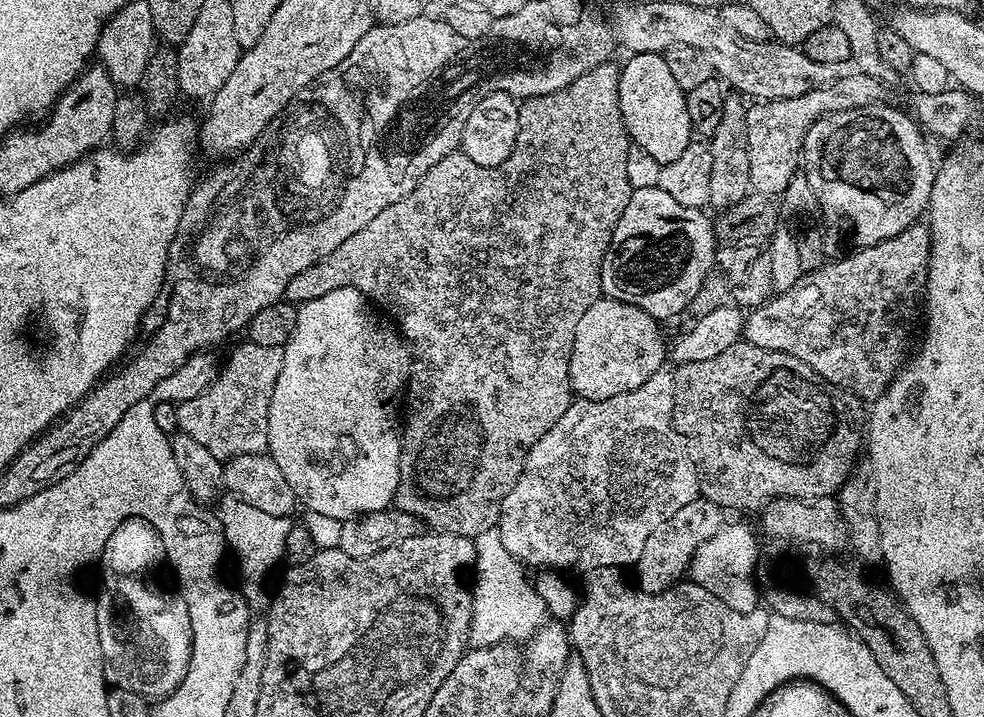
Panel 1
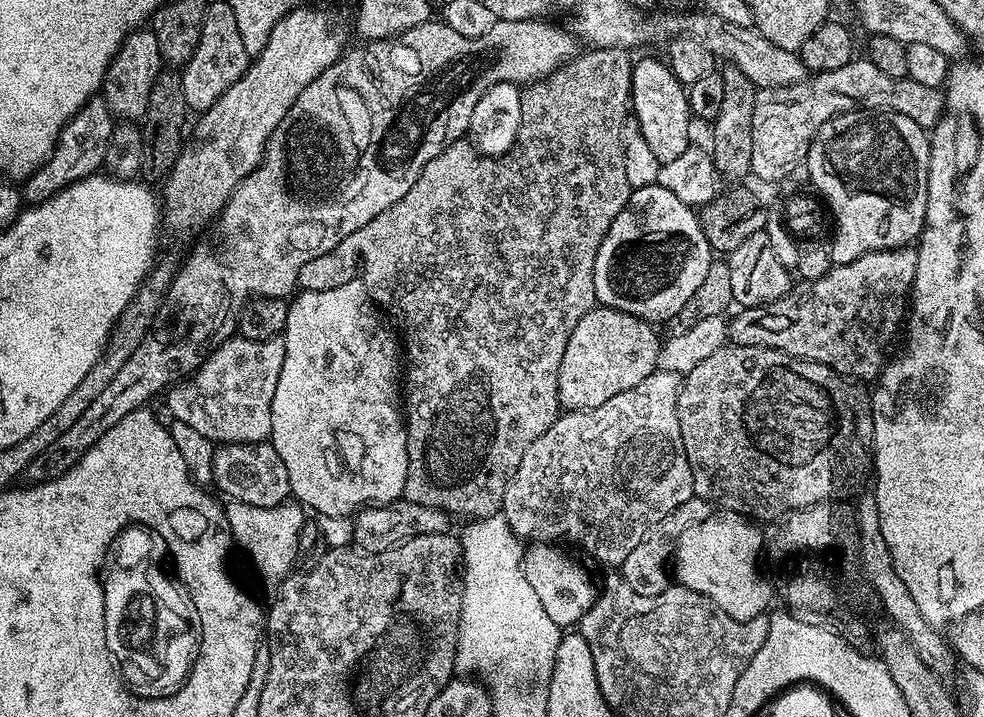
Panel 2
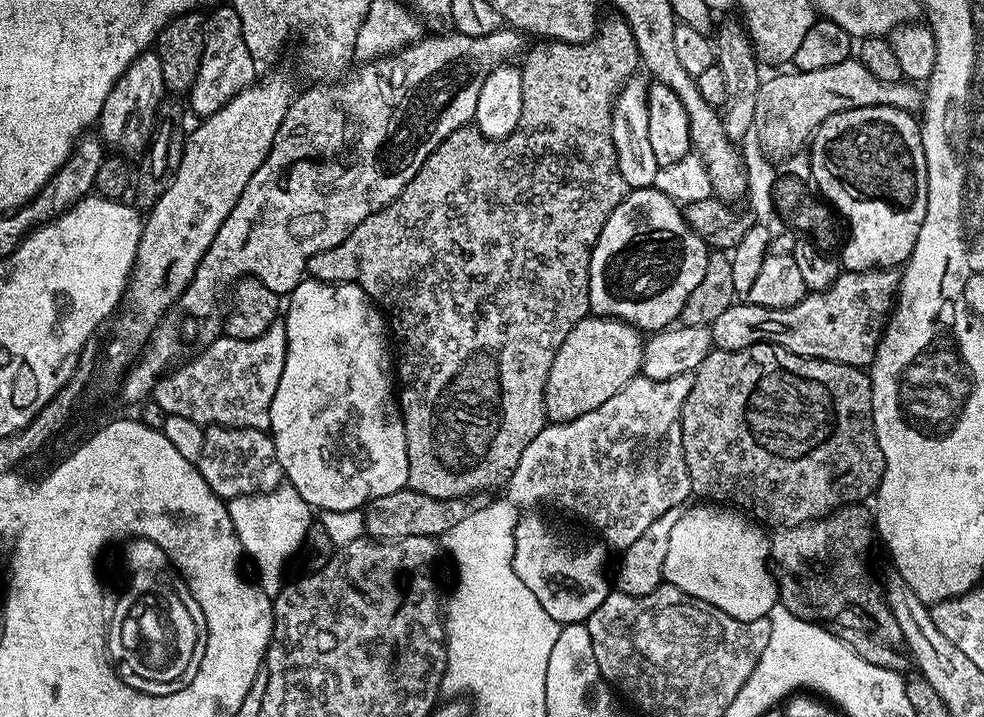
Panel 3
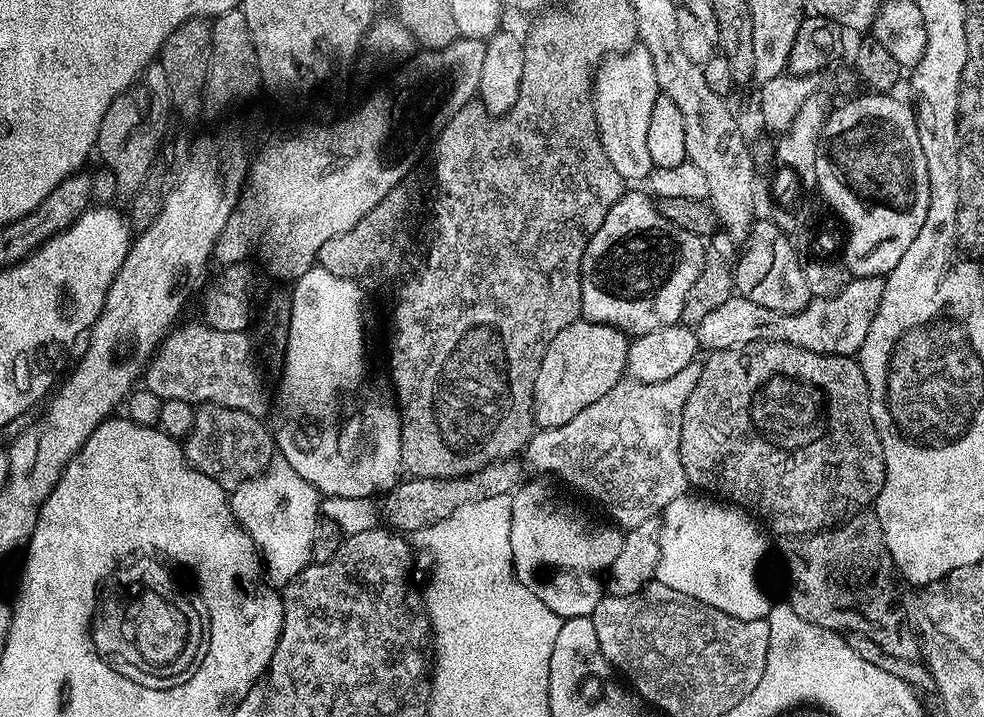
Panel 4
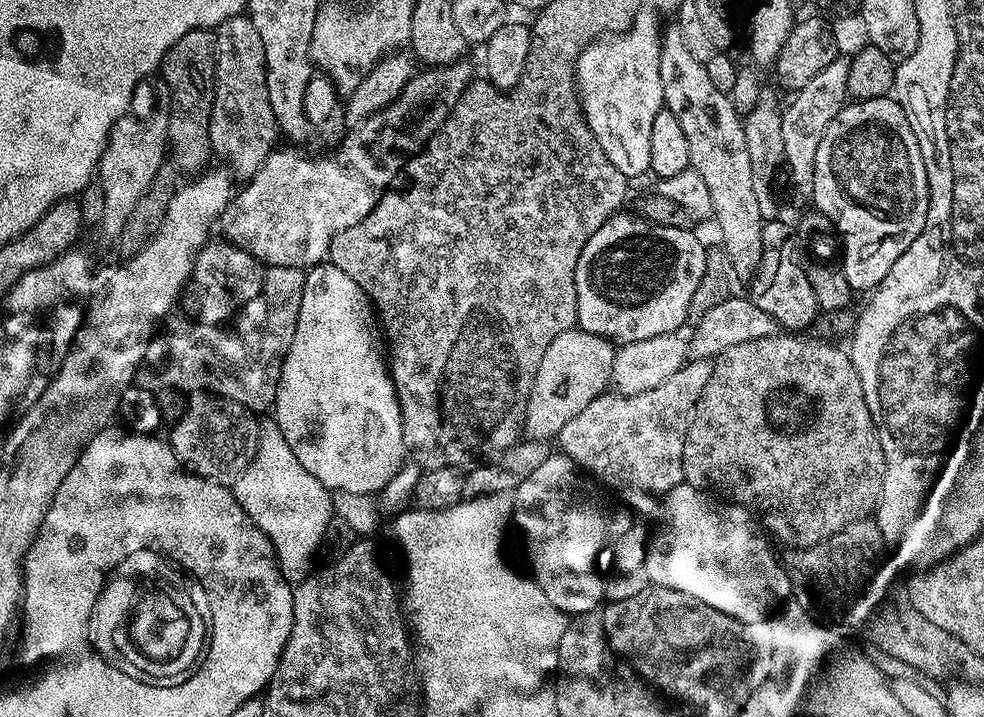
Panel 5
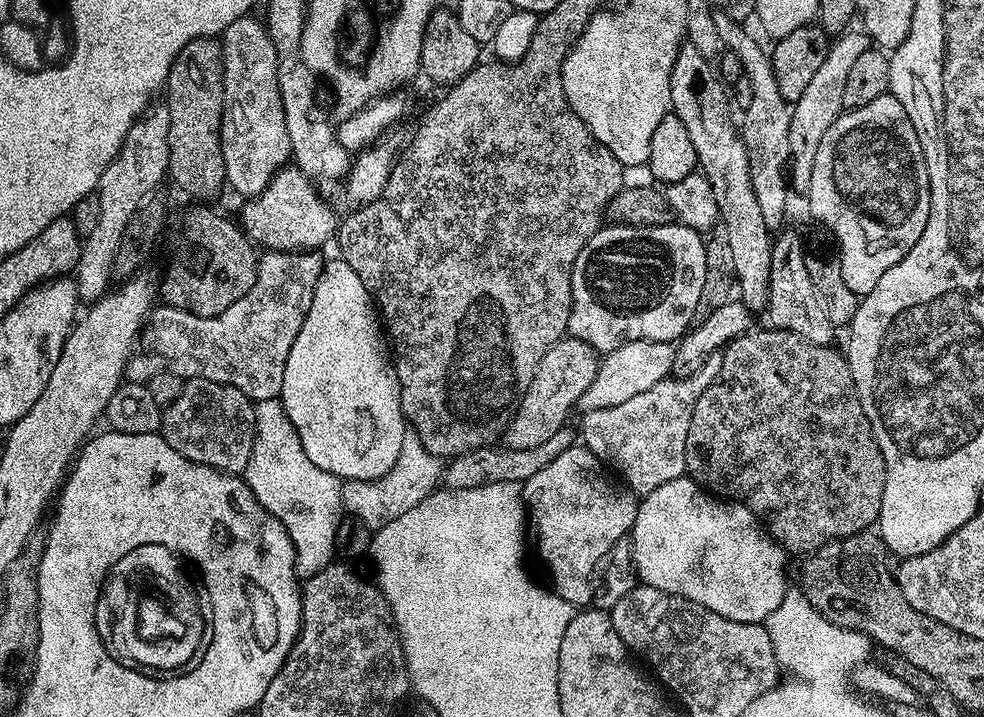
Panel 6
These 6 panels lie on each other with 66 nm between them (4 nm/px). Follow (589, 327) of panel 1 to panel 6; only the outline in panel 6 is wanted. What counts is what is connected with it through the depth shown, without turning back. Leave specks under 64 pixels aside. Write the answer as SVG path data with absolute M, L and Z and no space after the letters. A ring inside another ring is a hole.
M565 338L559 340L550 350L546 350L530 386L516 405L511 420L504 428L502 444L514 450L530 450L530 446L539 446L547 442L558 430L569 423L568 415L579 405L582 394L590 390L594 374L600 369L600 360L595 348L586 342Z

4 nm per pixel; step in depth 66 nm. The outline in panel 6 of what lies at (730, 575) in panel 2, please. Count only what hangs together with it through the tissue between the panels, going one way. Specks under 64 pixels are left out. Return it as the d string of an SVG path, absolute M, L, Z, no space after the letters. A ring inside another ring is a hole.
M687 475L680 476L674 482L666 482L666 486L658 486L658 490L647 493L636 505L636 517L634 518L634 526L630 533L630 543L632 546L632 564L636 568L636 574L641 585L657 588L663 592L669 592L675 596L686 598L695 604L706 606L706 610L714 610L714 614L722 614L722 618L730 618L734 622L746 622L747 624L759 624L766 621L774 610L782 604L784 596L790 589L788 576L784 573L784 559L786 553L767 531L763 528L760 520L753 512L747 508L732 502L725 502L723 499L717 498L715 495L709 494L705 489L701 488L695 480Z

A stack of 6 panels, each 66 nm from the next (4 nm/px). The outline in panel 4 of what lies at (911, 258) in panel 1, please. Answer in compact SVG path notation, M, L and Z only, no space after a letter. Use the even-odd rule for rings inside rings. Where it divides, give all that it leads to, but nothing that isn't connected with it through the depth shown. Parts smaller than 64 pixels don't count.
M857 276L849 279L837 296L821 300L814 298L801 312L794 314L766 310L766 306L758 306L739 294L733 294L729 300L722 302L722 306L718 306L718 310L706 314L706 318L695 325L694 331L701 349L708 352L730 350L759 340L773 340L814 350L814 354L855 357L862 342L866 342L866 334L870 334L874 314L878 314L884 282L883 276Z

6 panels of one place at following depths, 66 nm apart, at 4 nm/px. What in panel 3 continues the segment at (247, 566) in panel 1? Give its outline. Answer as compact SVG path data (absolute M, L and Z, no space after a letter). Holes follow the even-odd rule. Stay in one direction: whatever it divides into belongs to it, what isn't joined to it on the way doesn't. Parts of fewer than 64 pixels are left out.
M284 482L272 492L258 492L255 496L236 496L227 501L228 513L234 522L236 537L245 557L256 563L258 586L267 596L276 597L286 583L284 567L288 559L299 550L308 536L308 527L313 527L314 512L308 507L302 494Z

